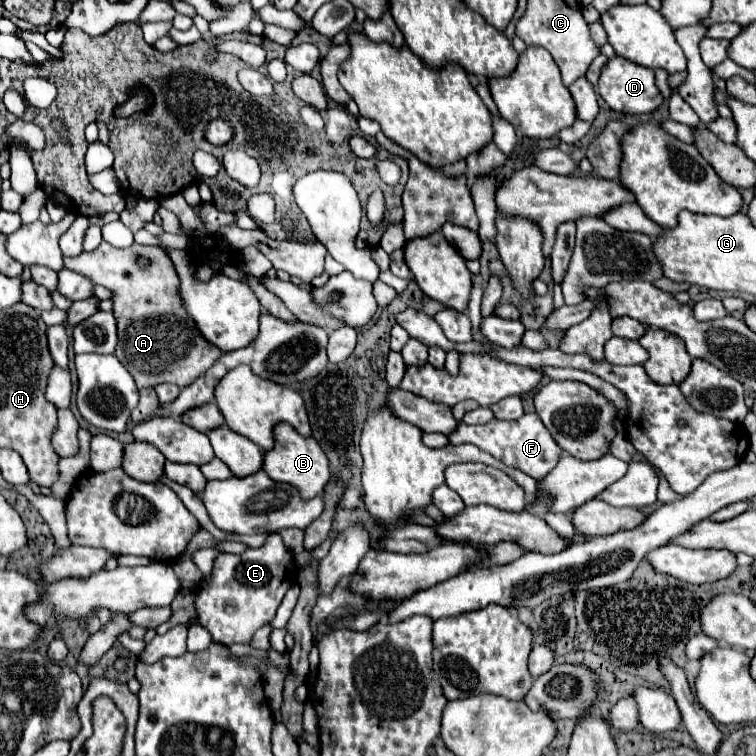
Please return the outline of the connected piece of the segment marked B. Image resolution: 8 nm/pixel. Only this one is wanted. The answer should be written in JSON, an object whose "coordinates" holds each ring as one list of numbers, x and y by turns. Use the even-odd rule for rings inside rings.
{"coordinates":[[277,424,275,428,275,446,273,450,265,452,265,468,263,468,273,480,291,484,293,488,299,490,303,500,321,496,325,492,325,486,331,482,331,470,329,470,329,460,317,440,305,438,299,432,293,432,289,424]]}

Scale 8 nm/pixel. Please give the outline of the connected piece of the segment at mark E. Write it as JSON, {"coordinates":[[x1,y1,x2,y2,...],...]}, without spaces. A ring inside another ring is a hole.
{"coordinates":[[269,534,265,544,243,554,219,552,211,570,209,584,195,594,197,622,213,636,217,644,249,644,257,628,271,622,285,592,295,584,293,556,287,552,279,534]]}

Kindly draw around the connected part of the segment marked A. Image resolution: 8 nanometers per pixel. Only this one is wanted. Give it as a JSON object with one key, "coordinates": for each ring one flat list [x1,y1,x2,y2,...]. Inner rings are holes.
{"coordinates":[[101,242,93,252,83,252,75,258,65,258,67,270,83,274,93,284,101,284,113,292,113,314,117,320,115,356,125,364,137,388,153,388,163,382,189,386,197,376,205,374,221,356,207,340,201,340,193,320,179,302,179,278,167,252,153,246,133,244,133,248,113,248],[137,256,147,256,149,266,139,268]]}

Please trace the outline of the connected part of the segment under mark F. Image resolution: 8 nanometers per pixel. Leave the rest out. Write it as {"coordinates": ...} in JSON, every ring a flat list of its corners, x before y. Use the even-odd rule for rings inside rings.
{"coordinates":[[525,414,513,422,491,420,491,424,481,424,481,426,469,426,465,422,459,422,457,430,449,436,449,442,453,442,453,444,471,442,471,444,479,446,481,450,489,452,493,458,501,460,503,464,507,464,511,468,519,468,535,480,541,480,541,476,545,476,549,470,553,470,557,460,563,454,561,448,557,448,557,442,553,440,553,436,549,436,549,430,541,424,537,414]]}

